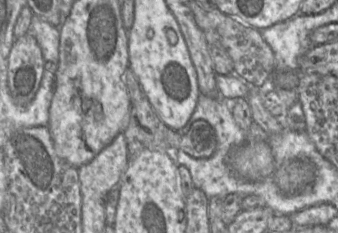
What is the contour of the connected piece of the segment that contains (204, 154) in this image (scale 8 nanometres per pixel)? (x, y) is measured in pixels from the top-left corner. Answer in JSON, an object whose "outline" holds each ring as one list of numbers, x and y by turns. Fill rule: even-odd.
{"outline":[[197,120,181,137,180,149,194,158,208,158,217,147,217,138,212,125,206,120]]}

